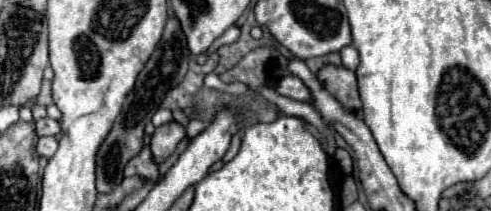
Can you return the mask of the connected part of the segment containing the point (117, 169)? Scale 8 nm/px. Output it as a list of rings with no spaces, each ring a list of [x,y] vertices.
[[[171,16],[167,20],[165,30],[163,30],[161,42],[157,44],[155,52],[151,54],[145,68],[141,70],[133,92],[127,96],[127,100],[123,104],[123,110],[113,124],[113,130],[109,132],[107,140],[99,148],[99,154],[97,154],[97,192],[99,194],[109,194],[117,184],[121,184],[125,164],[133,156],[137,156],[143,148],[141,140],[145,136],[145,124],[151,122],[151,116],[161,106],[165,94],[171,88],[181,84],[181,80],[187,72],[187,66],[189,66],[189,56],[191,56],[191,52],[187,48],[187,38],[183,36],[183,28],[181,28],[179,20],[175,20],[175,16]]]

